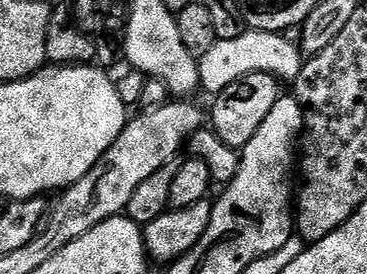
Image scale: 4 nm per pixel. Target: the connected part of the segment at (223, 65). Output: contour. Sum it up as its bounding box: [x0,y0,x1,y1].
[198,30,305,96]

